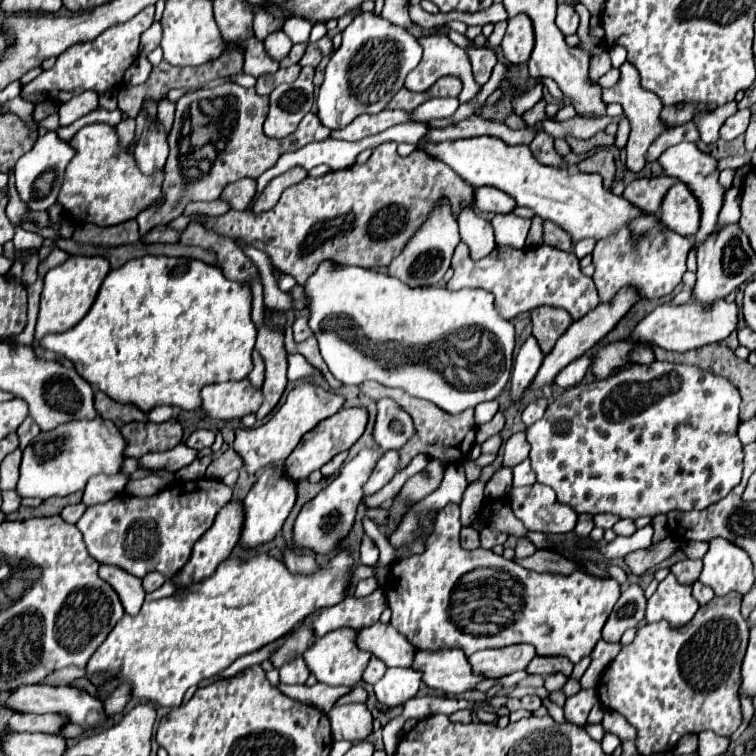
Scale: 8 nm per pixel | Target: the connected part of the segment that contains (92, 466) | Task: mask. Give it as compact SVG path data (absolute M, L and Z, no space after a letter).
M101 417L93 421L73 421L57 427L53 433L41 431L23 451L21 477L15 491L19 497L67 497L85 489L93 475L119 473L125 459L121 457L121 449L125 449L125 441L121 441L119 429Z

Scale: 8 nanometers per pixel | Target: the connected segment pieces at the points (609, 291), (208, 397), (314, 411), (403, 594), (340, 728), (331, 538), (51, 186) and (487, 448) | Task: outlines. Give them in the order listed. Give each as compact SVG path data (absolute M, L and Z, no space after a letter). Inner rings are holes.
M657 215L633 219L611 237L601 239L593 251L593 281L601 301L609 301L625 285L635 285L647 299L669 295L681 283L683 273L687 271L685 261L691 247L693 237L677 235Z
M249 379L225 381L201 389L201 399L209 417L231 421L257 413L263 403L263 391L253 387Z
M301 383L287 395L285 403L275 411L275 415L265 425L253 427L253 429L237 429L233 447L237 449L237 453L241 453L245 461L245 469L249 473L257 473L259 469L271 463L285 461L293 453L293 449L299 445L303 435L309 433L313 427L317 427L319 421L323 421L325 417L331 417L333 413L337 413L343 407L343 403L345 399L337 393L329 393L315 383Z
M447 505L437 513L435 531L425 539L425 553L421 553L421 557L407 557L397 565L391 565L391 577L385 591L389 609L393 611L391 625L399 633L403 633L419 649L441 649L447 645L461 649L467 657L479 649L497 649L517 643L533 645L541 657L567 657L571 663L577 663L581 657L593 651L595 643L601 639L603 625L621 595L621 585L615 579L599 579L583 571L555 575L519 569L515 561L507 561L493 551L463 549L459 545L459 531L459 507ZM489 623L497 623L501 629L493 635L483 633L483 625Z
M349 703L349 705L335 705L327 713L331 721L331 737L333 741L363 741L371 735L373 717L365 703Z
M363 449L357 457L347 461L339 475L317 493L315 499L311 499L299 513L295 527L293 527L293 543L301 549L311 549L313 553L331 553L339 547L341 539L351 531L355 521L355 511L363 497L363 485L371 477L379 457L383 455L381 449Z
M49 131L47 135L41 135L35 147L17 161L15 189L19 193L19 199L27 205L29 211L47 211L57 201L57 193L61 189L65 167L71 159L73 159L73 147L61 141L55 131Z
M499 434L489 437L489 439L487 439L481 445L482 453L485 453L485 454L497 454L502 442L503 442L502 438L500 437Z

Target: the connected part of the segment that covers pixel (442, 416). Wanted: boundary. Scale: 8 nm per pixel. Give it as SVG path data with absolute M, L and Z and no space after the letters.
M365 381L359 385L359 389L371 397L371 399L381 399L381 397L391 397L403 411L407 411L411 417L413 417L413 425L415 425L415 435L399 449L399 465L397 465L397 471L403 471L411 459L415 455L425 455L429 459L439 459L443 467L447 465L455 465L455 463L461 463L467 459L473 443L475 443L475 429L477 429L477 423L473 419L473 409L467 409L465 413L461 415L449 415L441 409L437 409L435 405L429 405L429 401L421 401L421 399L415 399L415 397L409 397L403 389L393 389L393 387L385 387L377 381Z

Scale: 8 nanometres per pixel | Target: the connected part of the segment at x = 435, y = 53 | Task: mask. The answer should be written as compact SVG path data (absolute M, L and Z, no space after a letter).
M433 35L419 39L423 47L423 59L421 67L411 71L405 79L405 89L411 89L413 93L425 93L433 87L433 83L443 75L457 75L463 83L463 89L458 97L460 104L465 103L477 93L479 85L473 79L471 63L467 53L451 43L445 35Z

